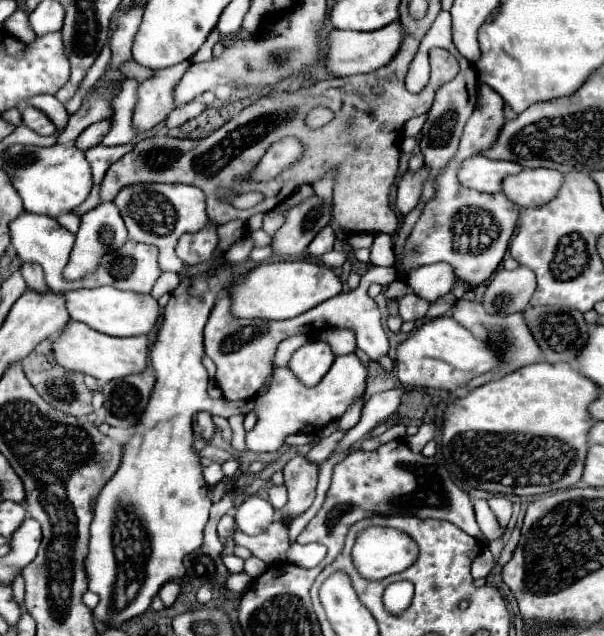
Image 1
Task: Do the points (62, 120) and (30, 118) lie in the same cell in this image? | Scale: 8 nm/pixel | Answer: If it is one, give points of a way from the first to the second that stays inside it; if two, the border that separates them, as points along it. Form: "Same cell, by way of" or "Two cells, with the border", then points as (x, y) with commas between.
Two cells, with the border (22, 107), (33, 106), (34, 108), (41, 110), (52, 121), (52, 124), (56, 126), (57, 134)

